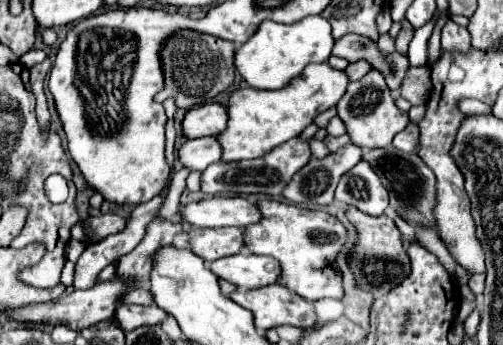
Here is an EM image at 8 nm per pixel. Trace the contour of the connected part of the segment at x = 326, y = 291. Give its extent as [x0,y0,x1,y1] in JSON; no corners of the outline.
[245,200,345,302]

